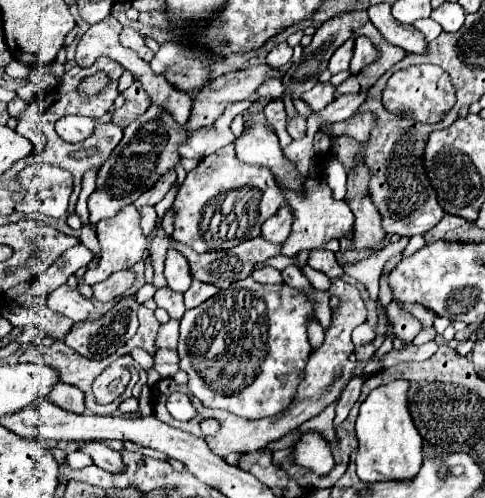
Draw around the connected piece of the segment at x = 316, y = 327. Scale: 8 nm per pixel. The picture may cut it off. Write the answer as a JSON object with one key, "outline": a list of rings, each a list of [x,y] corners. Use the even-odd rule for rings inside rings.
{"outline":[[[318,320],[310,322],[310,326],[308,326],[308,336],[310,336],[312,352],[314,352],[314,350],[318,350],[318,348],[322,346],[322,342],[324,342],[324,330],[322,330],[322,326],[320,326],[320,322],[318,322]]]}

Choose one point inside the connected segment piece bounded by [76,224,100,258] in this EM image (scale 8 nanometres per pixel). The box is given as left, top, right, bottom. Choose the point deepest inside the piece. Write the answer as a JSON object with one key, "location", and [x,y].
{"location":[87,234]}

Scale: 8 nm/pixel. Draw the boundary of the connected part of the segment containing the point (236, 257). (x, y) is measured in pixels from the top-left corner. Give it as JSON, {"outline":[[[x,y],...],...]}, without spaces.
{"outline":[[[260,236],[254,238],[254,240],[242,242],[240,246],[232,248],[232,250],[216,250],[216,252],[198,254],[198,252],[194,252],[190,246],[186,246],[186,244],[182,244],[182,242],[176,242],[176,244],[174,244],[174,250],[178,250],[178,252],[188,260],[190,274],[192,274],[194,280],[200,280],[200,282],[206,282],[206,284],[214,284],[216,288],[228,288],[228,286],[234,284],[236,280],[248,278],[250,272],[252,272],[252,266],[256,266],[258,262],[266,262],[268,258],[280,254],[280,246],[278,246],[278,244],[268,244],[268,242],[262,240]]]}

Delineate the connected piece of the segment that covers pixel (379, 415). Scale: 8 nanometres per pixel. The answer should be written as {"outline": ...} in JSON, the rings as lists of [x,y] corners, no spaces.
{"outline":[[[390,382],[376,388],[360,404],[360,414],[356,420],[358,452],[356,452],[356,474],[362,482],[382,482],[382,480],[409,480],[416,476],[422,466],[422,438],[410,418],[406,402],[408,382]]]}

